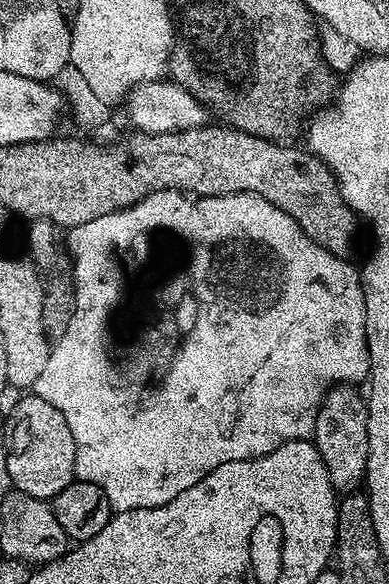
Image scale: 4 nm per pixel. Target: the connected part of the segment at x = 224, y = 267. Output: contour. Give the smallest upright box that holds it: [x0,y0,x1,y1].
[34,189,370,513]

